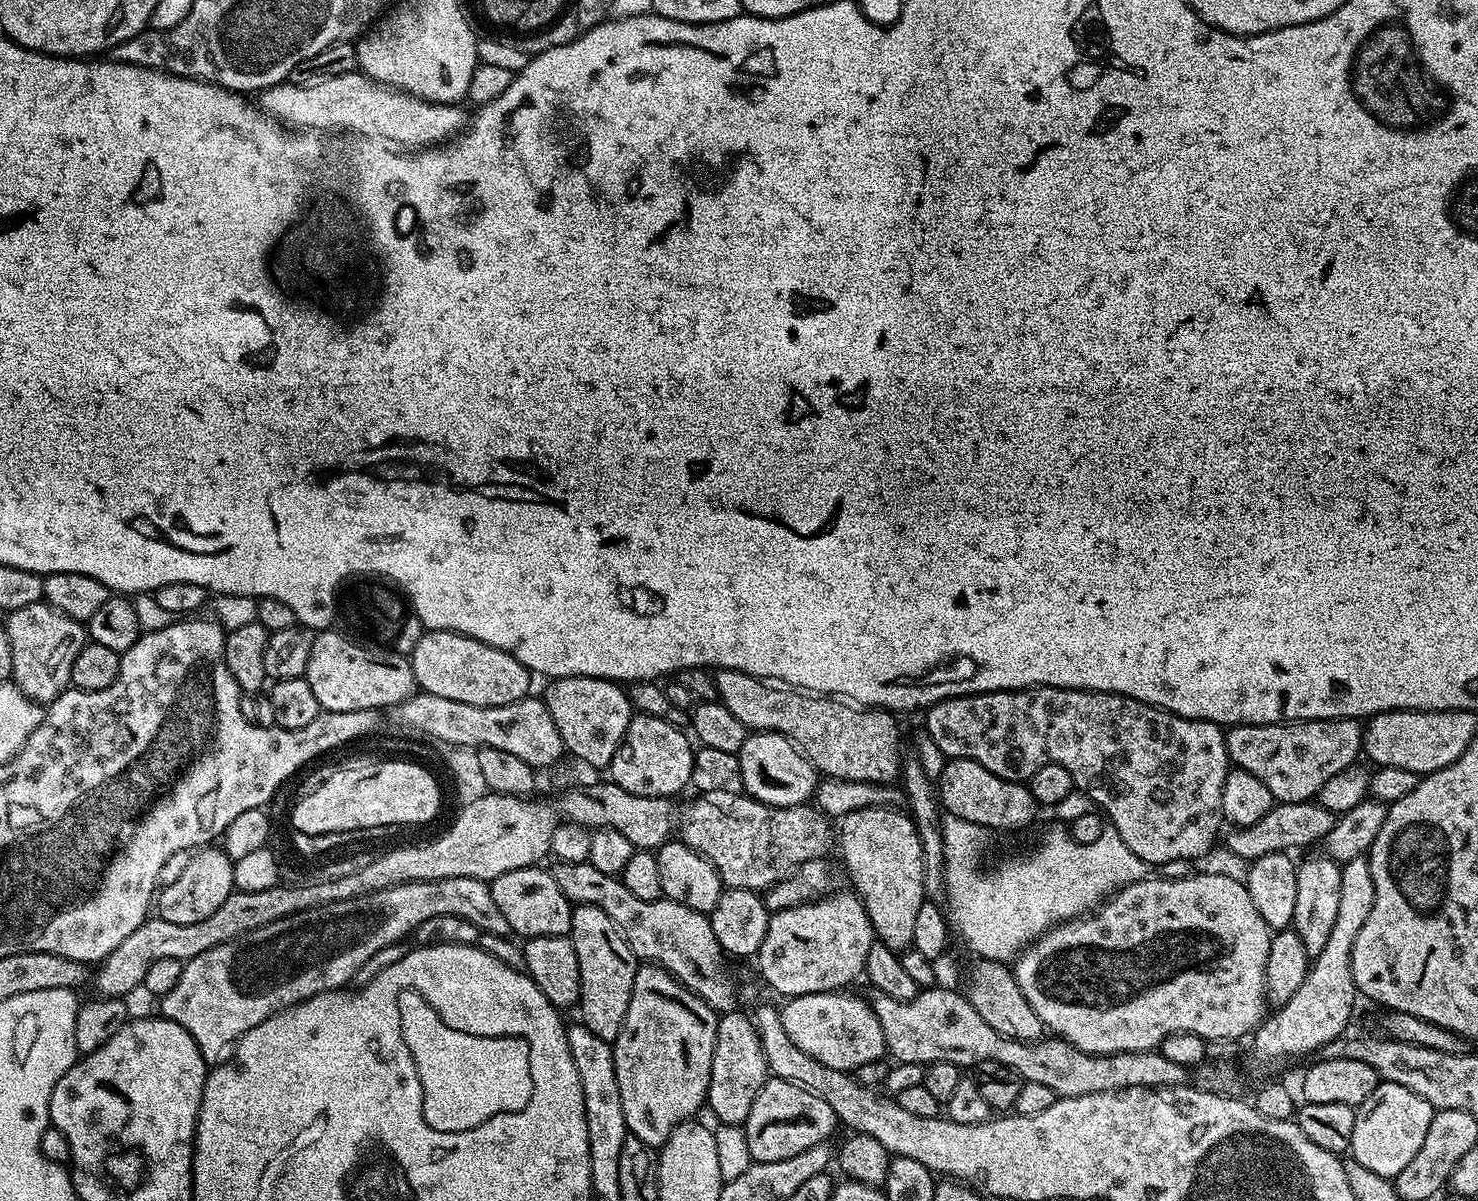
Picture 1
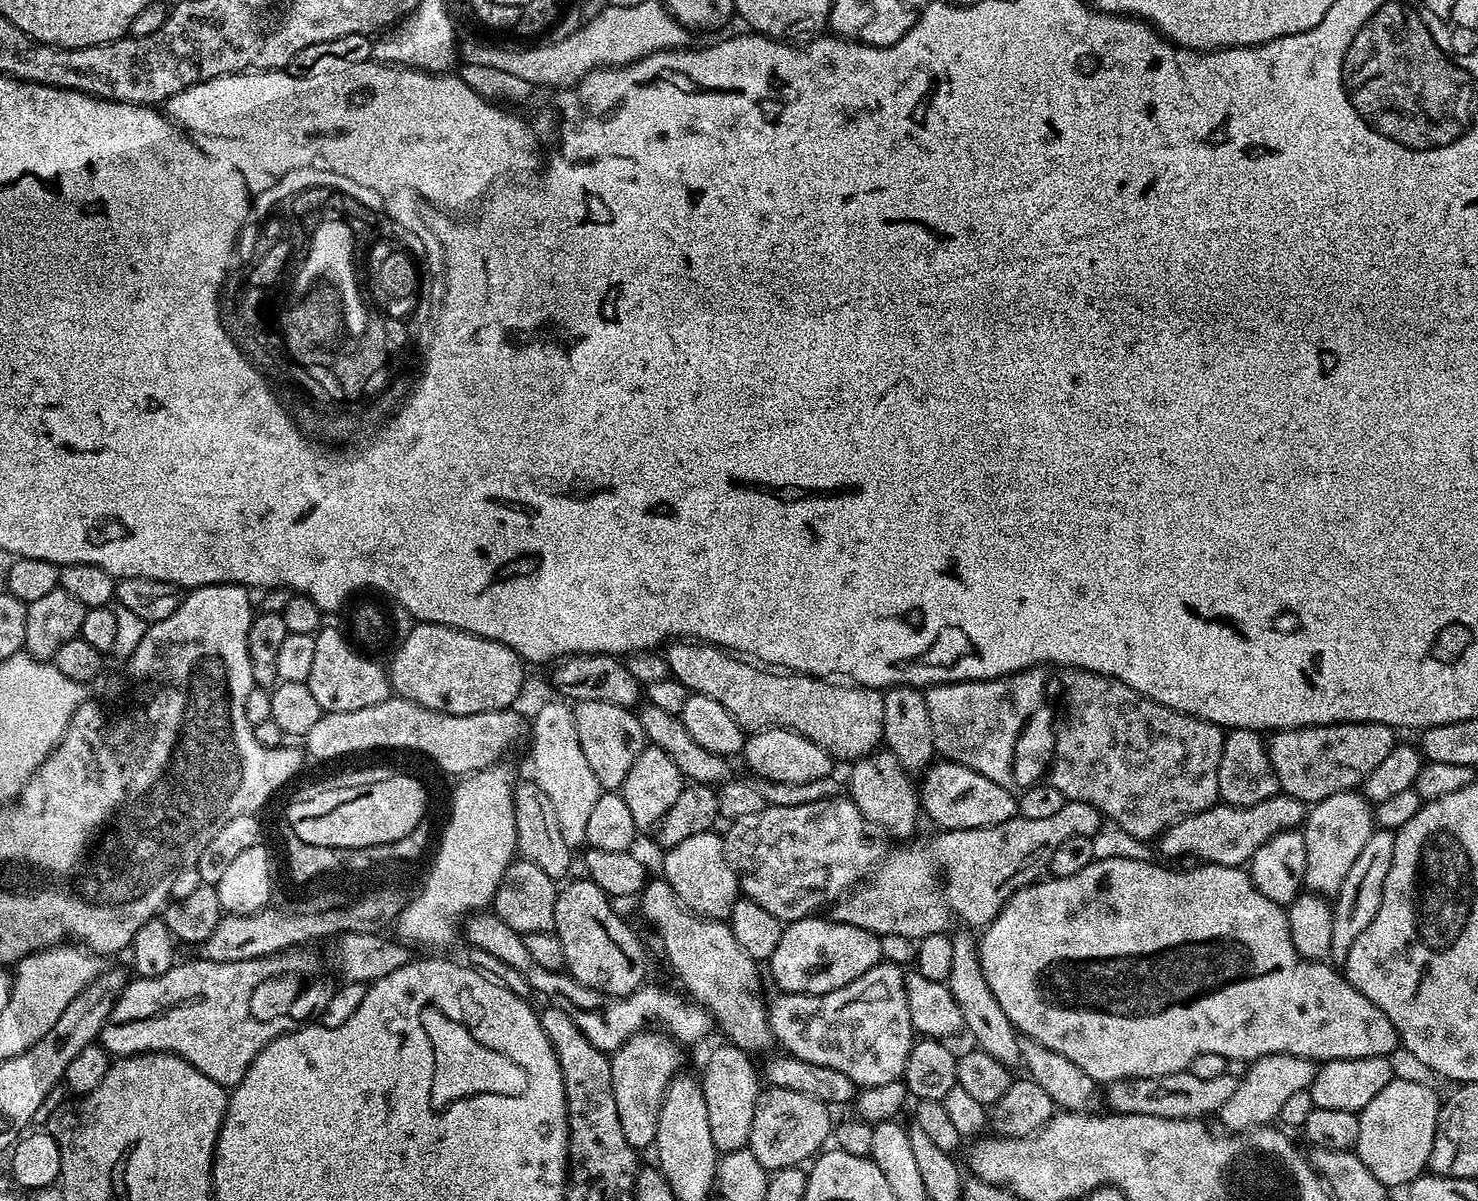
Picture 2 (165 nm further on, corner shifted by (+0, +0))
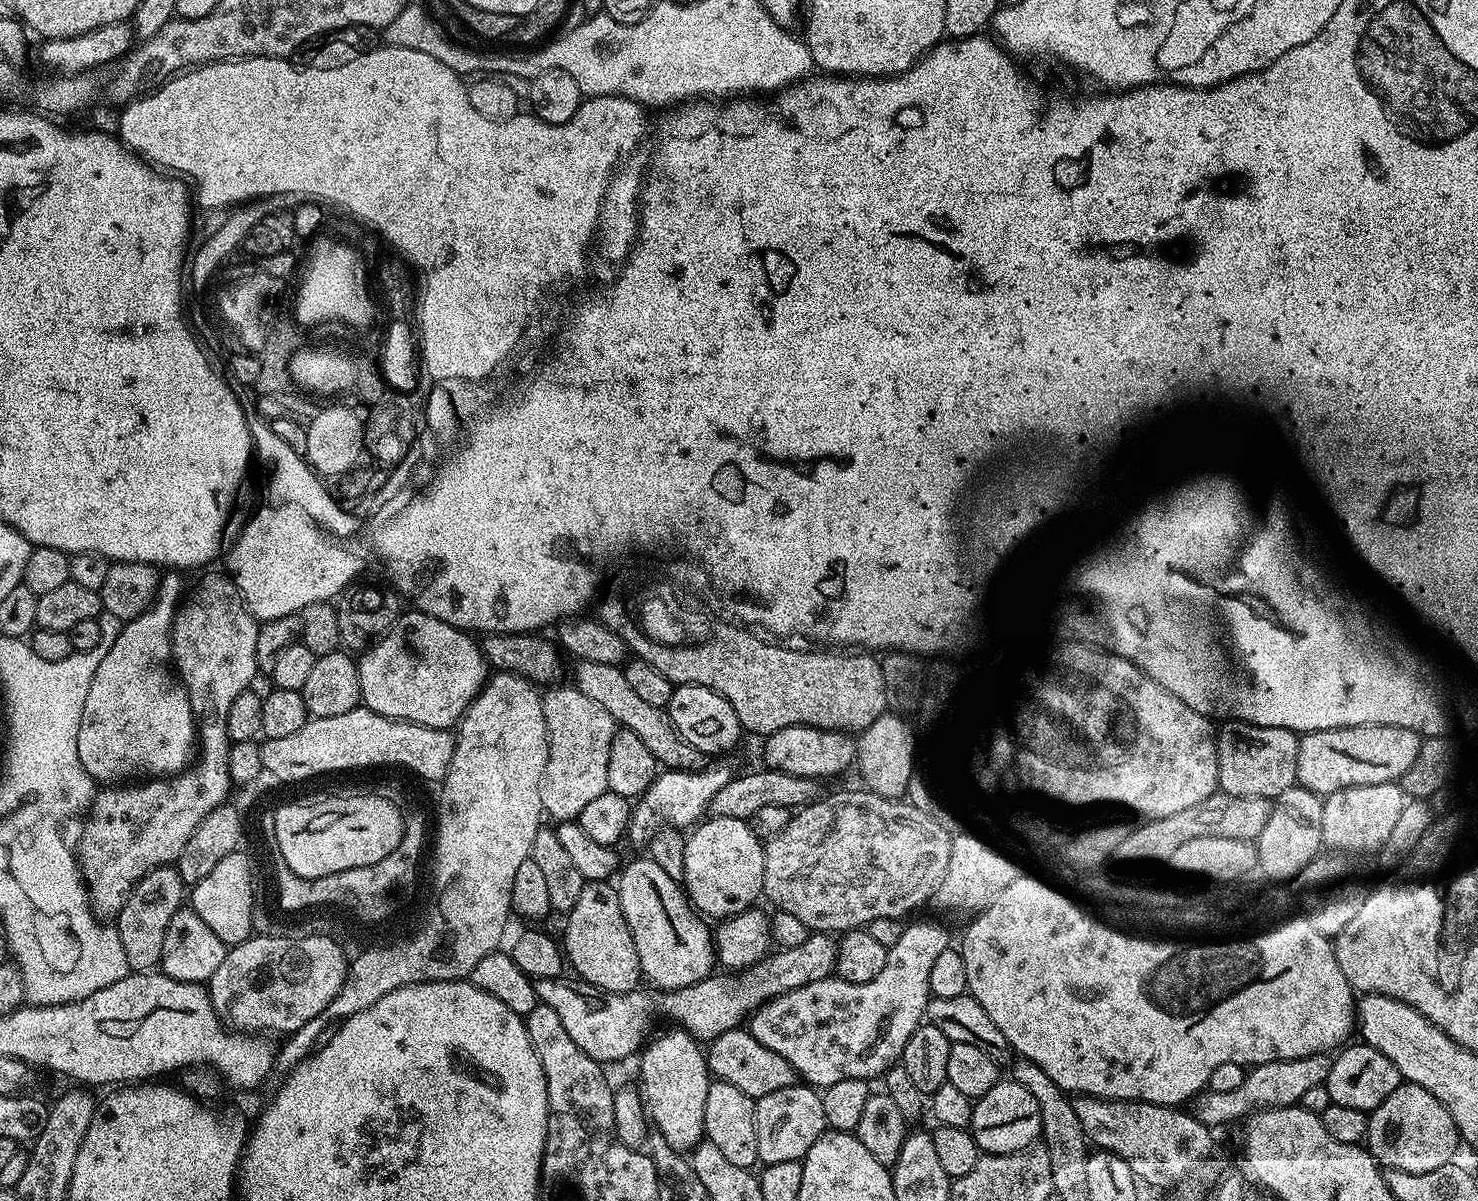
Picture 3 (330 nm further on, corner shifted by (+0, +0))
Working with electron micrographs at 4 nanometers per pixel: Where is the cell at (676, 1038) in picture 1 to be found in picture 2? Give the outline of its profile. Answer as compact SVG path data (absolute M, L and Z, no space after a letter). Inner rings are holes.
M645 1030L631 1036L618 1051L611 1053L612 1089L614 1090L614 1106L618 1106L618 1122L622 1122L622 1134L626 1134L626 1142L637 1150L651 1149L656 1142L658 1118L662 1110L664 1095L668 1083L676 1079L684 1064L685 1049L671 1036L660 1030Z

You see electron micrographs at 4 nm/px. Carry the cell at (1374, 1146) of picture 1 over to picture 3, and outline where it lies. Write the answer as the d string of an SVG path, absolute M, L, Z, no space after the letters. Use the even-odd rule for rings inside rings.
M1401 1082L1368 1118L1366 1147L1377 1165L1388 1170L1402 1170L1410 1174L1426 1174L1449 1163L1456 1152L1458 1129L1446 1106L1422 1086Z

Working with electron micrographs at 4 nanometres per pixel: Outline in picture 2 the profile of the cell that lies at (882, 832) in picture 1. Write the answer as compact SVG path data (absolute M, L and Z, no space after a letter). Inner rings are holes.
M877 750L871 752L869 756L863 756L862 759L855 761L851 765L852 768L852 792L850 798L858 806L858 810L863 814L865 821L869 825L877 824L880 828L885 828L892 836L904 840L916 828L916 819L921 819L922 809L918 799L918 788L914 783L913 777L898 762L898 758L894 758L894 754L887 750Z

